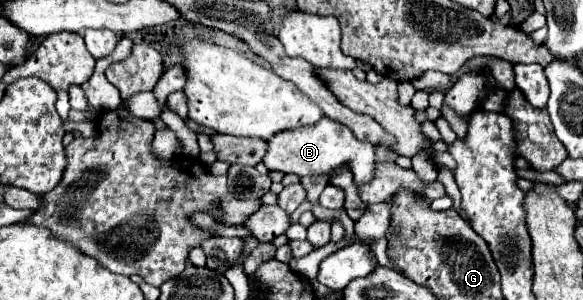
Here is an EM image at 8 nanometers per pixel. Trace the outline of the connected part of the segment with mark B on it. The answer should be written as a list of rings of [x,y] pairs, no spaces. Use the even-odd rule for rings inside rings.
[[[320,119],[320,123],[312,127],[300,127],[292,131],[282,131],[274,135],[268,141],[268,153],[264,157],[264,165],[270,171],[282,171],[282,173],[294,173],[298,177],[306,175],[330,175],[338,167],[346,165],[352,173],[356,187],[360,183],[368,183],[372,179],[376,169],[376,147],[368,141],[356,139],[356,135],[342,123],[336,123],[332,119]]]

